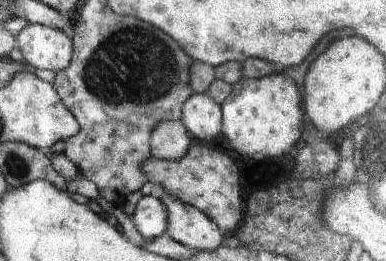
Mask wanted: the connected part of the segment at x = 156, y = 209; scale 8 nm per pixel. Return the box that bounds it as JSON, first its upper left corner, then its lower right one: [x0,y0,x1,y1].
[130,196,166,241]

